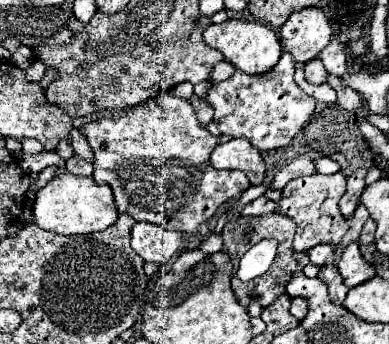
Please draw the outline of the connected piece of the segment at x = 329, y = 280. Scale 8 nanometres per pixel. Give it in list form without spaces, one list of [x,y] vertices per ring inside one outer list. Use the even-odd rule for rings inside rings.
[[[334,267],[332,271],[328,271],[326,277],[322,275],[322,281],[326,281],[326,285],[328,285],[330,300],[336,305],[341,305],[346,298],[349,288],[340,279],[338,269]]]

